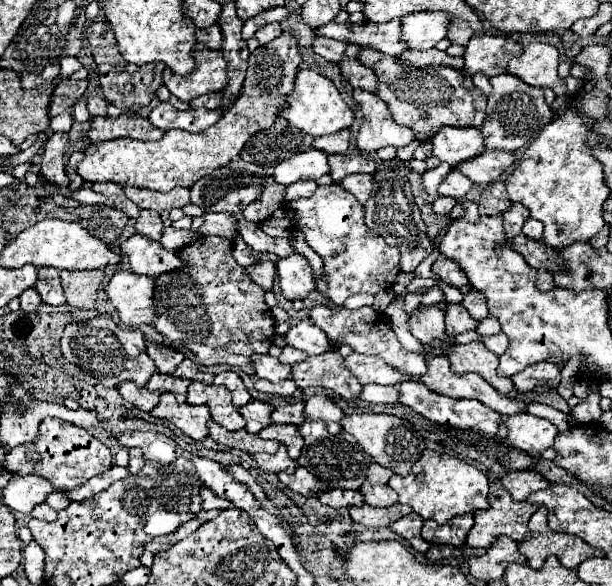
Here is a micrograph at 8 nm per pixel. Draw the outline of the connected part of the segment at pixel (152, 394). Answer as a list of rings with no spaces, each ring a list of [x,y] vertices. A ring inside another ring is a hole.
[[[124,381],[118,387],[118,391],[128,403],[132,403],[134,407],[138,407],[142,411],[152,411],[158,405],[158,399],[160,399],[158,391],[148,391],[146,387],[136,387],[134,381]]]

